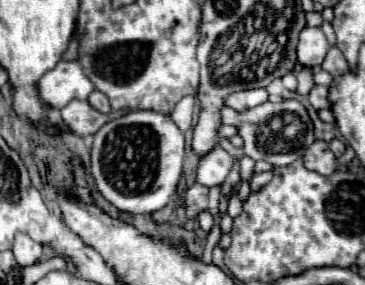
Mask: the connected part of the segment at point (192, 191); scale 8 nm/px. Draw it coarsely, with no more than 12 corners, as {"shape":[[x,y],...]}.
{"shape":[[208,186],[186,190],[186,216],[198,220],[208,210]]}

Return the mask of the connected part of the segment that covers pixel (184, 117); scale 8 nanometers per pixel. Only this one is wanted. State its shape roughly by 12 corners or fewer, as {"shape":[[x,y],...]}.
{"shape":[[184,96],[174,112],[172,122],[186,132],[192,128],[194,96]]}

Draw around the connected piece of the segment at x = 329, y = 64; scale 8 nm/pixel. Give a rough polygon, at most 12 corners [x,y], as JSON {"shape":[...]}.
{"shape":[[338,46],[330,48],[322,70],[334,76],[346,72],[348,62]]}

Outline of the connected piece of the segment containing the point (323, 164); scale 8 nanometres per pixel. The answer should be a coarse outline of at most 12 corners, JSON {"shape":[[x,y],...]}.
{"shape":[[316,140],[304,154],[304,166],[322,176],[336,170],[328,142]]}

